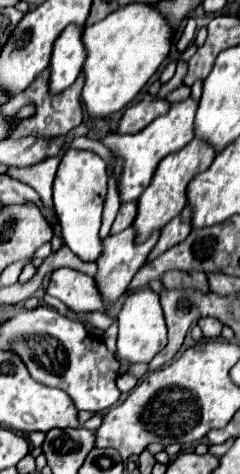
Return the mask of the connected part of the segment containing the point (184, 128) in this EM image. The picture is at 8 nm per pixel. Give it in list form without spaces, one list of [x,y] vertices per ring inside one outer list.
[[[191,98],[177,102],[171,106],[171,110],[159,118],[155,118],[151,124],[147,124],[141,132],[137,134],[117,134],[117,132],[109,132],[101,138],[101,142],[113,150],[119,160],[123,162],[123,170],[121,170],[121,178],[119,178],[119,196],[121,202],[135,202],[139,200],[139,196],[143,194],[143,190],[149,186],[159,162],[173,152],[179,152],[183,146],[187,146],[193,140],[193,118],[195,118],[195,110],[197,110],[197,102],[193,102]]]

